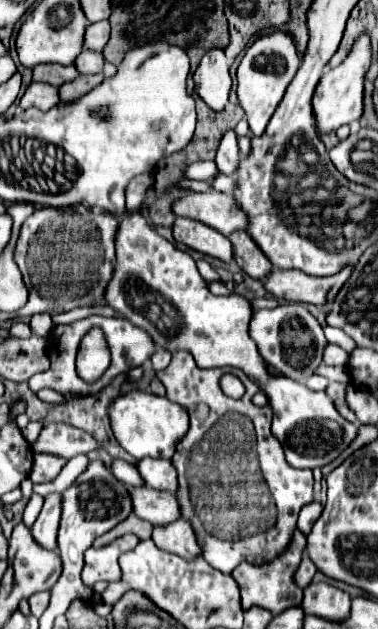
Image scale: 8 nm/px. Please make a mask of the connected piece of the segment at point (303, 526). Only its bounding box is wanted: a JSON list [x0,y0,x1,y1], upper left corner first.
[298,501,322,535]

